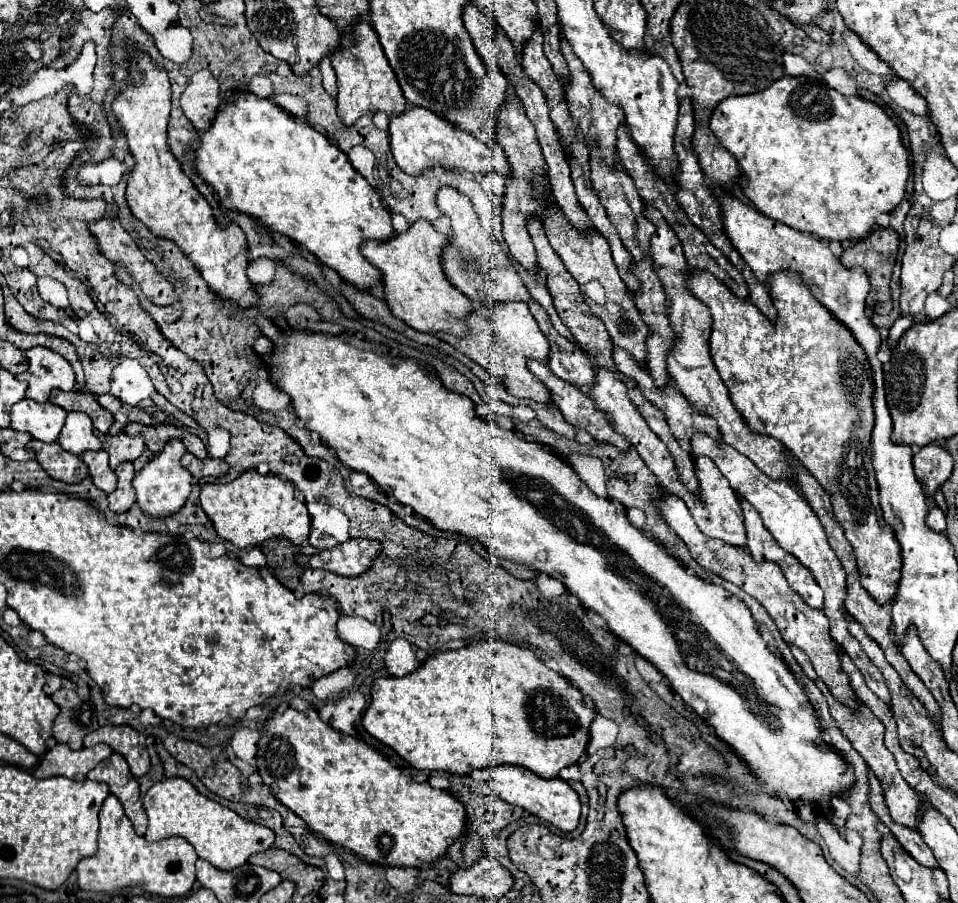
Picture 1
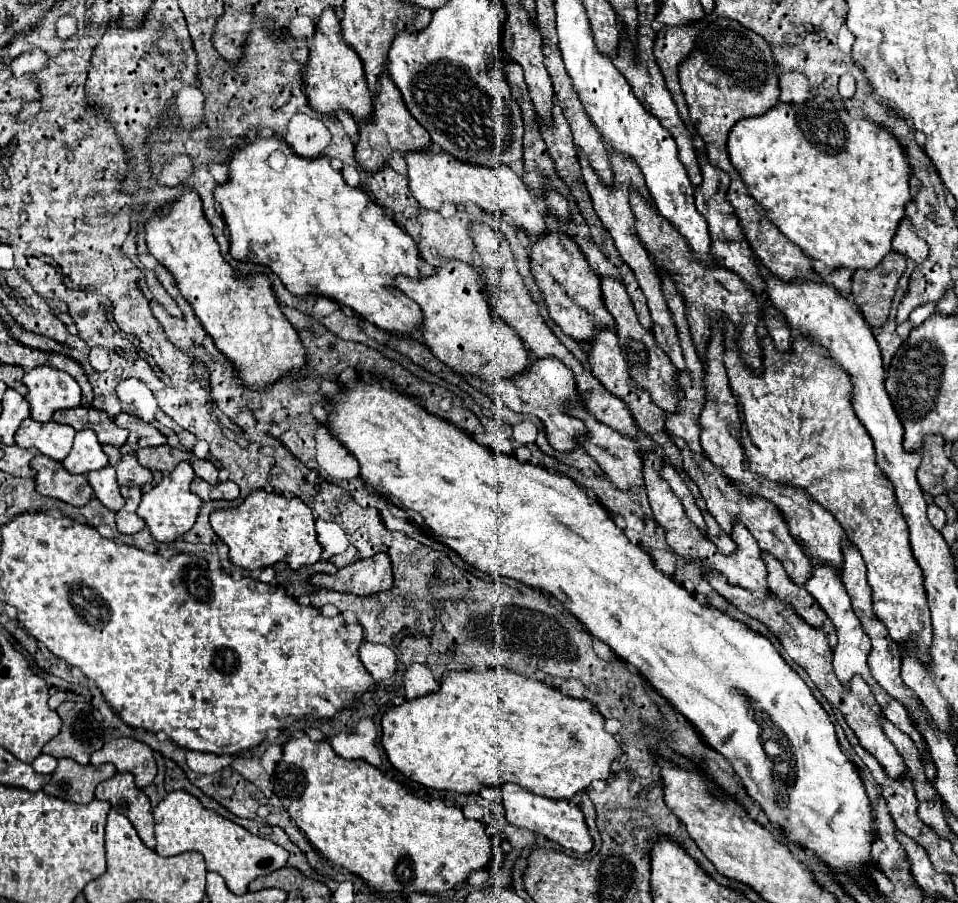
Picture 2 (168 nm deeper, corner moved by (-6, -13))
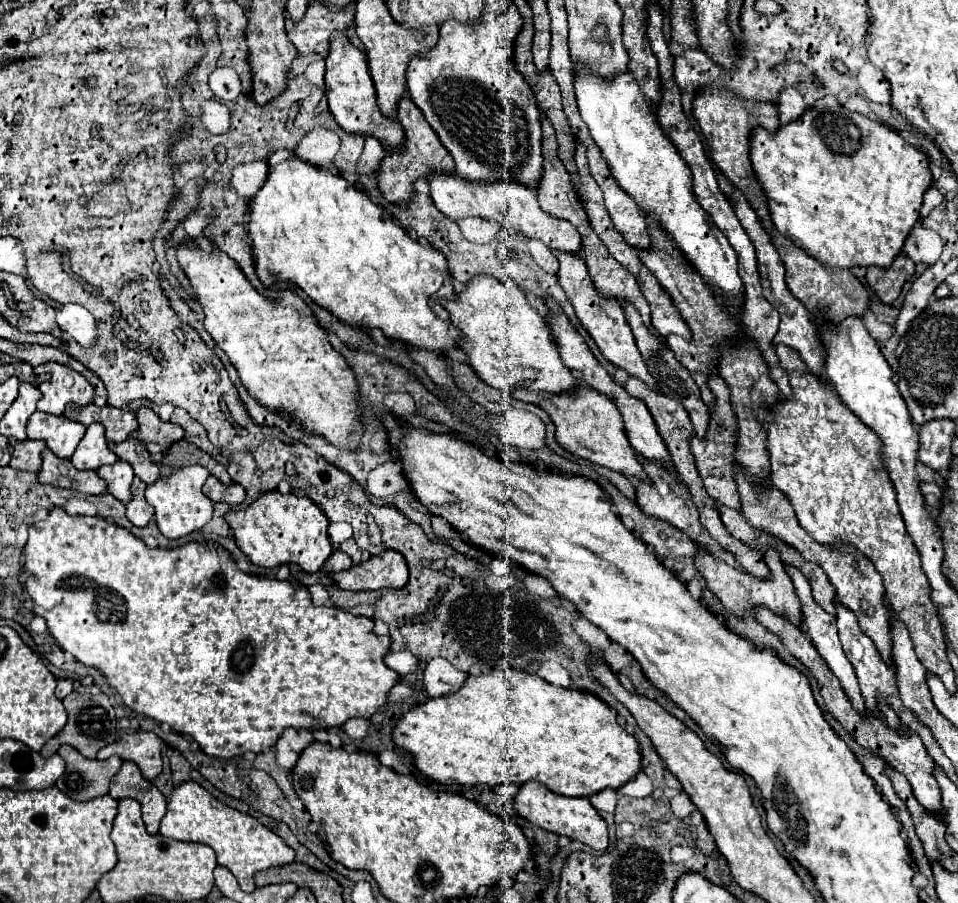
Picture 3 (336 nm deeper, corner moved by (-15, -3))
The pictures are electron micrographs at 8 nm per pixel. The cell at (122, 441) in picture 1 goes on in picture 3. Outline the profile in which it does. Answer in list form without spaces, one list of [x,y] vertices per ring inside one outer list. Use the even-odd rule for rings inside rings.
[[[125,440],[125,442],[109,442],[109,448],[117,454],[119,460],[125,460],[133,466],[135,476],[141,478],[145,484],[153,484],[159,478],[159,468],[153,464],[151,454],[147,452],[145,444],[141,440]]]

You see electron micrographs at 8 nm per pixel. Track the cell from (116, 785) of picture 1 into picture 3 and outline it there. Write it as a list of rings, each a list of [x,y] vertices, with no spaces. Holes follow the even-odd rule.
[[[123,762],[121,770],[111,780],[109,796],[115,800],[119,798],[135,798],[141,804],[143,810],[143,822],[147,826],[149,834],[159,832],[161,818],[167,810],[165,796],[153,786],[149,780],[145,780],[139,772],[139,768],[133,762]]]

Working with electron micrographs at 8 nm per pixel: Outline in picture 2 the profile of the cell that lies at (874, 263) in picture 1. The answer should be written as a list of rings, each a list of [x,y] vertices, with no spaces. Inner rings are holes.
[[[890,252],[874,270],[856,270],[852,278],[852,294],[866,322],[874,328],[886,324],[898,280],[906,270],[906,258]]]

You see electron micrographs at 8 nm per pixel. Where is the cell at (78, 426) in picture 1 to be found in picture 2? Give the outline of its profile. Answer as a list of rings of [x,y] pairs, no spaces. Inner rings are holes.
[[[82,430],[76,432],[74,446],[62,464],[70,474],[88,474],[104,468],[108,464],[108,456],[102,452],[94,430]]]

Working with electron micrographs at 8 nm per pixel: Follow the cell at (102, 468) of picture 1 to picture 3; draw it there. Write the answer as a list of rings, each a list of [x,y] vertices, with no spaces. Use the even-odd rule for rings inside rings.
[[[117,460],[111,466],[101,466],[97,470],[97,474],[107,482],[109,492],[121,500],[121,502],[129,502],[131,500],[131,482],[133,482],[133,468],[127,462]]]

